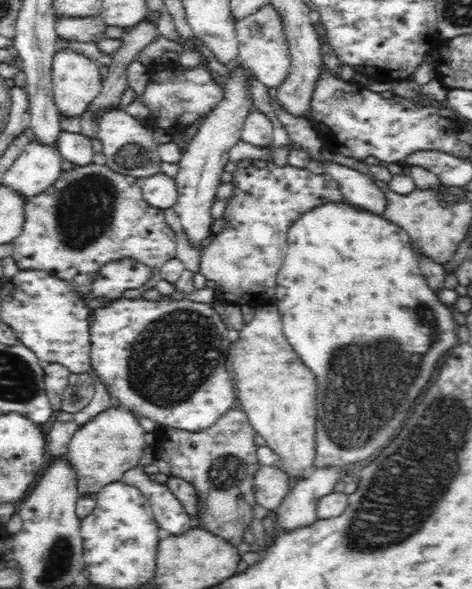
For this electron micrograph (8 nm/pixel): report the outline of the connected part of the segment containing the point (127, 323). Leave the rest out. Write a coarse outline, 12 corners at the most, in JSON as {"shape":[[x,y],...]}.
{"shape":[[120,297],[88,319],[120,406],[189,432],[236,407],[211,303]]}

